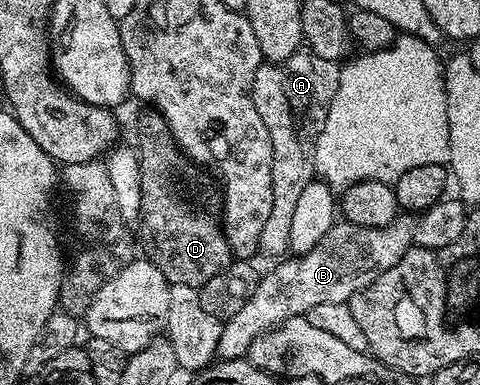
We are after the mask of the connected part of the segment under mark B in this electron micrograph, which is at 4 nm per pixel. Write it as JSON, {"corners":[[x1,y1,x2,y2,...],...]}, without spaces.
{"corners":[[399,215,384,227,360,227,351,221,339,220,312,251,290,259,294,261,279,260,271,273,263,272,259,276,252,299,248,299,236,315,225,318,217,356,224,361,245,357,256,335,274,329,289,317,305,315,316,303,349,302,353,293,380,279,388,267,396,267,413,245,414,221,409,216]]}

